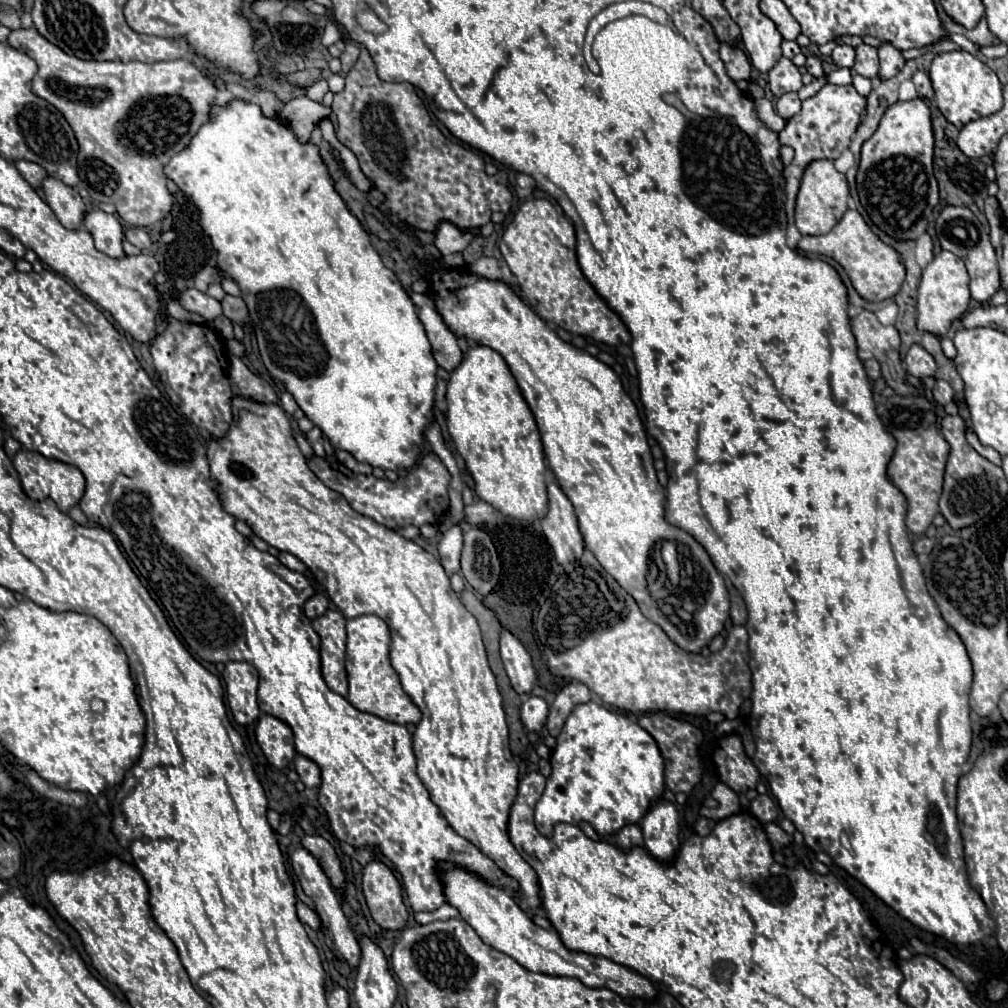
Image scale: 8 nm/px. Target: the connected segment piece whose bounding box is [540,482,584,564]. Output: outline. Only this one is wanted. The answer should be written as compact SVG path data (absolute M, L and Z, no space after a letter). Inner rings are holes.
M548 482L548 512L542 518L542 532L552 546L556 560L566 564L580 558L584 550L584 540L578 530L578 518L566 494L556 482Z

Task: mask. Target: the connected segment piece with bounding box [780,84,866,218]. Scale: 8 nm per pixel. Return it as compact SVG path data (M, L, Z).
M824 84L820 92L808 100L802 102L802 110L786 122L786 128L780 132L780 144L788 144L796 150L796 156L790 166L784 168L784 178L786 178L786 212L792 218L794 214L794 202L798 196L800 180L804 170L808 168L810 162L828 158L836 160L848 146L850 140L860 124L860 110L866 108L866 98L856 92L852 84L846 86L834 86L834 84Z

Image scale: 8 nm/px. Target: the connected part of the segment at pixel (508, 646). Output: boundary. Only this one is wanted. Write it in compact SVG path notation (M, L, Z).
M504 630L500 636L500 654L512 688L518 694L530 694L536 684L536 670L532 666L532 658L520 644L520 640L516 640L508 630Z

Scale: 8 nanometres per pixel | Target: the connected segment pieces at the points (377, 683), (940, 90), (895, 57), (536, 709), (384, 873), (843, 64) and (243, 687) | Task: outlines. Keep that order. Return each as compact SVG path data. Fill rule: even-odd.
M356 616L346 620L346 674L348 674L348 700L360 710L374 714L382 720L396 724L418 724L420 710L412 704L410 696L402 690L398 672L390 664L388 646L390 632L378 616Z
M966 50L938 54L930 66L930 80L938 110L956 128L966 126L966 122L990 116L1002 108L1002 84L998 76L980 58L972 56Z
M890 42L880 44L878 56L880 56L880 76L882 76L882 80L896 76L902 70L904 62L906 62L902 52L898 48L890 46Z
M528 696L520 708L520 718L528 730L540 732L542 726L546 724L546 718L548 718L546 700L538 698L538 696Z
M370 862L364 868L362 890L374 922L386 930L402 930L408 912L402 900L402 888L392 870L382 862Z
M838 44L832 50L832 60L838 68L852 68L854 66L854 48L846 44Z
M228 662L224 670L224 682L228 692L228 706L238 724L250 724L260 716L256 702L258 672L248 662Z

